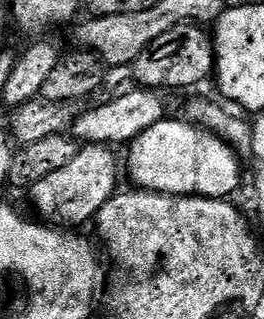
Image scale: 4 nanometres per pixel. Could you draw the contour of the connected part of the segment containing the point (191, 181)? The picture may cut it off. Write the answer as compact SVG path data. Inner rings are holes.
M173 117L161 119L129 144L130 156L127 159L125 156L124 167L130 170L130 179L134 182L131 184L160 195L199 195L204 199L229 200L230 194L242 183L239 156L217 135L189 121L181 122Z

